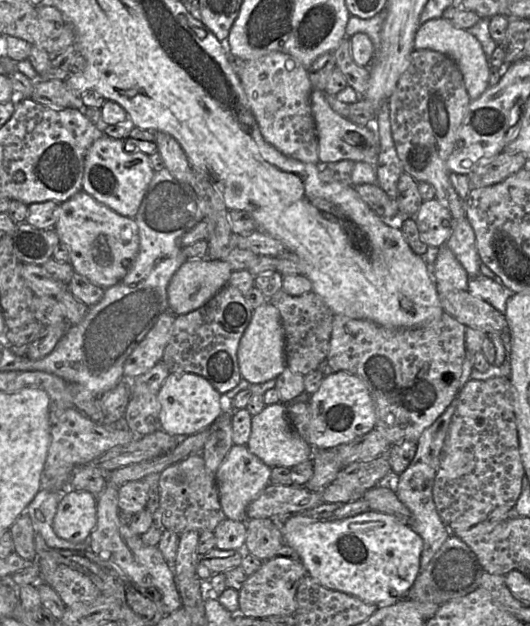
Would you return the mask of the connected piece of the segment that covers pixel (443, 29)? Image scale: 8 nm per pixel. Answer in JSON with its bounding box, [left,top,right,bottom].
[413,18,490,100]

